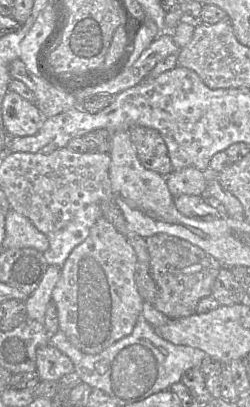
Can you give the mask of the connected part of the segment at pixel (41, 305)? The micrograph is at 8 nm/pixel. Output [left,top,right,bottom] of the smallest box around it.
[25,266,61,324]

